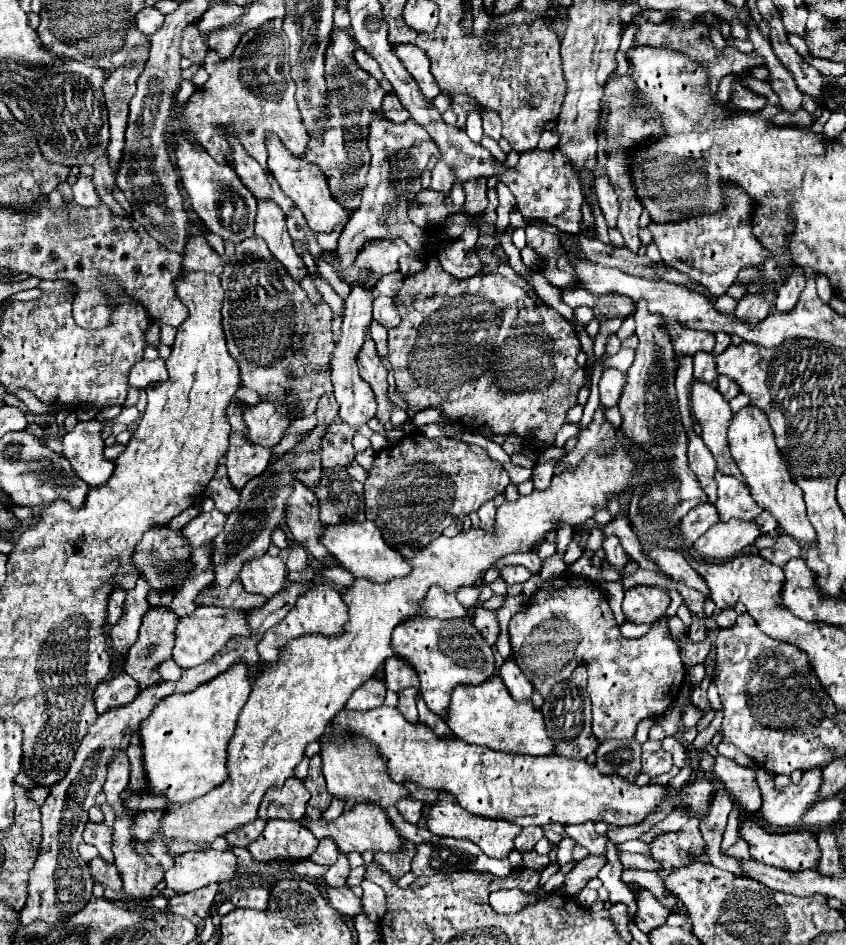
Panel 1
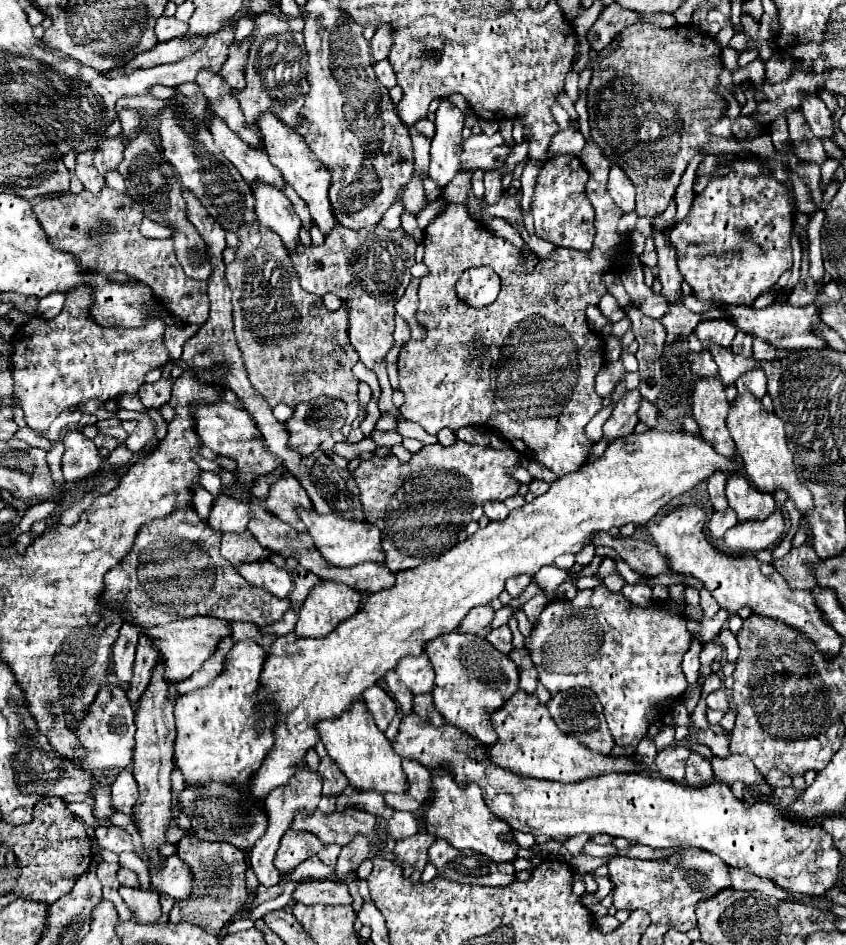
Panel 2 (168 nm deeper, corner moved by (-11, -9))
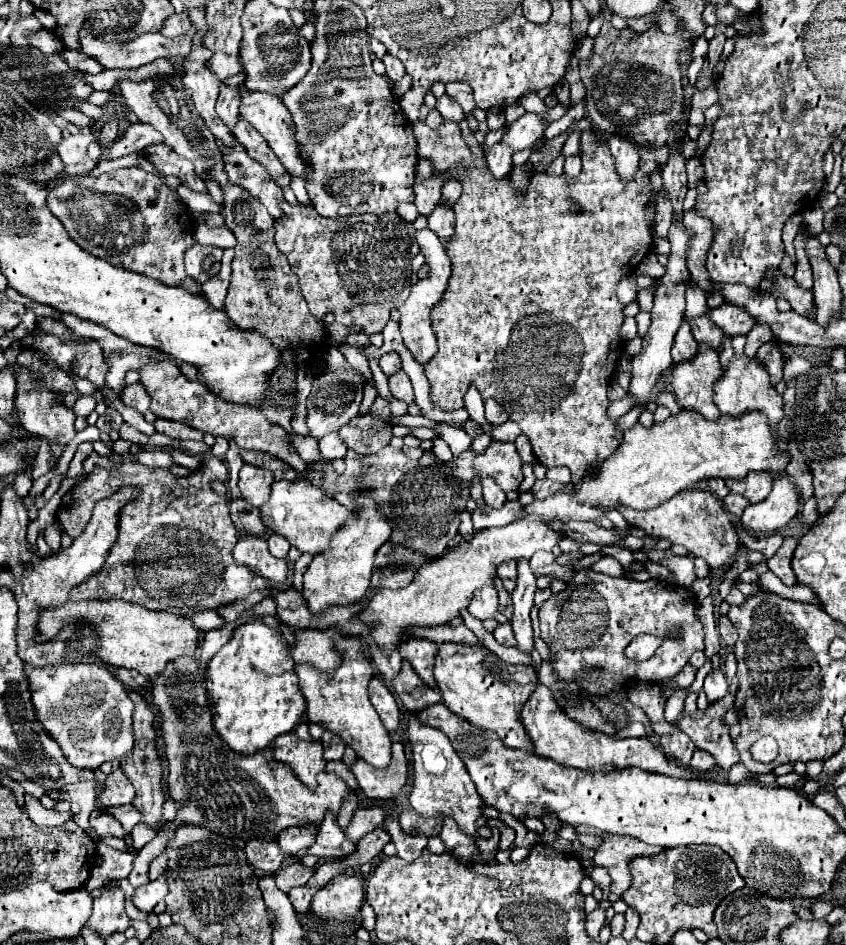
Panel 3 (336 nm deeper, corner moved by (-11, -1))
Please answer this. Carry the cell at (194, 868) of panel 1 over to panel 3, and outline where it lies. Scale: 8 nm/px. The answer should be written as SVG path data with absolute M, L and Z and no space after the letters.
M162 875L156 881L150 881L148 885L142 885L134 891L132 895L132 903L136 909L144 911L144 913L152 913L154 905L164 899L168 893L168 883L166 883L166 875Z

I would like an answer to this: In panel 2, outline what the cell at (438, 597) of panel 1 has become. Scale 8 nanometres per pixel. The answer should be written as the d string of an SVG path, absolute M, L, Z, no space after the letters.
M490 605L476 607L466 615L466 619L460 623L458 631L460 633L478 633L480 629L484 629L492 621L492 617L494 617L494 611Z

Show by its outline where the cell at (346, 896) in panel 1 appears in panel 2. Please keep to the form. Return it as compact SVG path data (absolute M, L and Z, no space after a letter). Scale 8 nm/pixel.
M324 879L324 881L302 881L294 893L292 893L294 901L300 901L304 905L350 905L352 903L352 895L348 893L348 885L342 881L332 881L332 879Z

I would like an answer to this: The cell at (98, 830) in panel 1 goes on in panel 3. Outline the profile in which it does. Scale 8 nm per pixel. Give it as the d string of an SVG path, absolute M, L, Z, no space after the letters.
M92 811L90 827L96 831L96 835L114 835L114 837L120 837L120 839L124 839L124 835L126 835L120 821L114 819L112 815L102 813L102 811Z

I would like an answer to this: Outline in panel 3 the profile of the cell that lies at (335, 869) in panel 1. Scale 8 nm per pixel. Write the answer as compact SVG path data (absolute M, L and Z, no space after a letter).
M372 805L372 807L366 807L366 809L364 807L356 809L354 815L352 815L352 821L346 829L346 837L360 841L366 833L374 831L384 821L384 817L386 817L386 813L378 805Z

